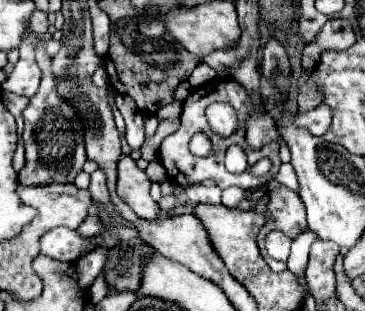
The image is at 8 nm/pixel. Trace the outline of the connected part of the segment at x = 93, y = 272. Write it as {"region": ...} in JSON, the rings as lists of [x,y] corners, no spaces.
{"region":[[[98,248],[86,256],[82,256],[76,262],[76,272],[78,272],[78,286],[80,290],[88,290],[92,286],[92,282],[96,280],[96,276],[100,274],[104,262],[106,262],[108,252],[104,248]]]}

